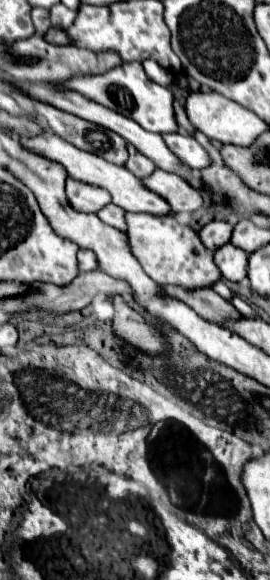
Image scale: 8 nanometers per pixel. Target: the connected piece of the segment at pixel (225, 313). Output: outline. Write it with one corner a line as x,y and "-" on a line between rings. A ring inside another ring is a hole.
166,286
164,288
166,294
172,294
176,298
180,298
182,302
186,302
188,306
192,306
202,318
222,326
222,322
226,322
228,318
234,320
240,318
242,314
224,298
220,298
214,290
178,290
178,286

